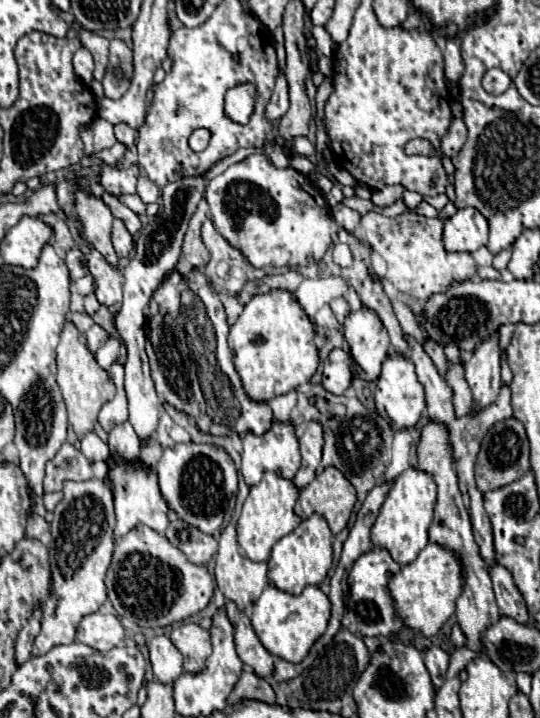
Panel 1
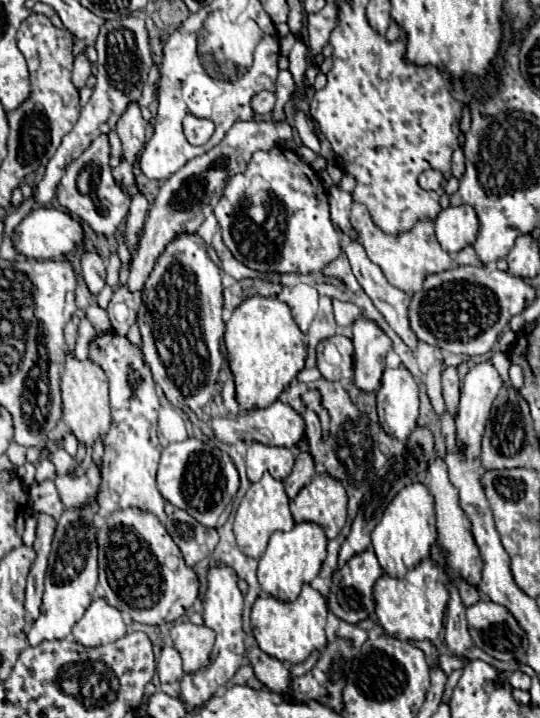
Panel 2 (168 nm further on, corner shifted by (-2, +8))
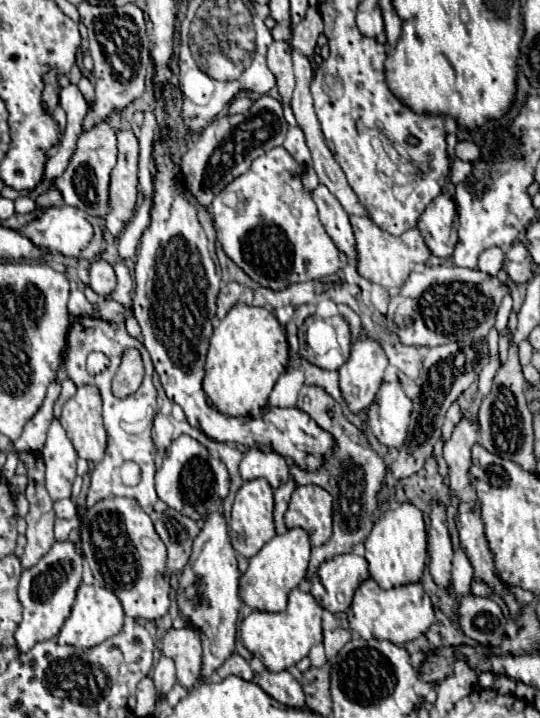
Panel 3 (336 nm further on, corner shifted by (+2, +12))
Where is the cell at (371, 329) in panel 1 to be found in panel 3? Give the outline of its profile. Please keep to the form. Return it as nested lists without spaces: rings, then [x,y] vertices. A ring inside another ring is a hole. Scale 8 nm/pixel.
[[[358,338],[352,344],[350,358],[344,362],[340,372],[340,392],[346,400],[350,412],[360,414],[368,410],[374,402],[376,392],[384,380],[384,370],[388,366],[388,358],[376,340]]]

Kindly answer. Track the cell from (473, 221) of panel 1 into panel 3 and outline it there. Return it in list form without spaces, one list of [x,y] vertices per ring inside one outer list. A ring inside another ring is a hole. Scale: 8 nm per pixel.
[[[448,194],[436,196],[418,218],[418,230],[428,250],[438,258],[448,258],[456,246],[456,204]]]

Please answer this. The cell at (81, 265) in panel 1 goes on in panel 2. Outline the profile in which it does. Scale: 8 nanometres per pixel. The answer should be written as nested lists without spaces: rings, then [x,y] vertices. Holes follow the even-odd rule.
[[[84,252],[80,258],[80,264],[82,264],[82,276],[86,280],[86,286],[90,288],[92,294],[98,294],[106,278],[104,260],[96,252]]]

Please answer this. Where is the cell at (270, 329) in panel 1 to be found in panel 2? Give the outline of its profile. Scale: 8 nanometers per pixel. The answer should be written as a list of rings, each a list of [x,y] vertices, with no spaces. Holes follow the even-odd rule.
[[[250,296],[246,298],[232,314],[232,318],[226,322],[226,350],[228,350],[228,362],[236,376],[236,400],[240,400],[240,408],[266,408],[276,400],[286,386],[298,376],[300,370],[306,366],[306,334],[296,324],[292,310],[286,302],[278,300],[276,296]]]

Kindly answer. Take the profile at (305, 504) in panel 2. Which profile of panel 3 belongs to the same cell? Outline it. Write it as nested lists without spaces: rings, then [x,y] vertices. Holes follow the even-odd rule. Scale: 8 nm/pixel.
[[[298,486],[284,514],[286,528],[304,528],[312,546],[322,546],[332,536],[332,496],[324,488]]]

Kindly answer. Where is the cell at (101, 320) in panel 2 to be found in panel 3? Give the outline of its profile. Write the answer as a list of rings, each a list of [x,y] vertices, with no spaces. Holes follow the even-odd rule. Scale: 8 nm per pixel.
[[[72,290],[70,292],[70,298],[68,298],[68,312],[72,316],[86,316],[86,314],[92,314],[94,306],[86,300],[84,292],[82,290]]]

